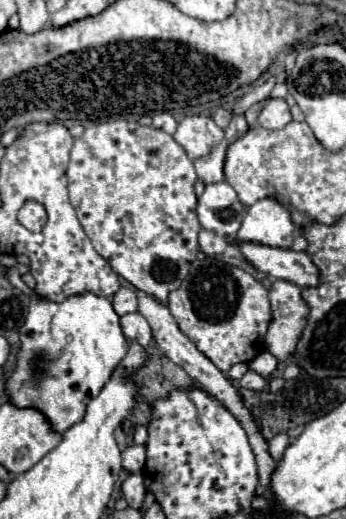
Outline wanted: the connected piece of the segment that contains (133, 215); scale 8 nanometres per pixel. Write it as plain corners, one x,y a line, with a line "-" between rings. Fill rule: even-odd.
110,118
98,124
92,124
84,130
84,134
80,138
74,140
72,152
70,152
70,166
68,166
68,192
70,192
70,202
78,214
80,224
84,226
84,232
88,234
94,250
112,266
112,270
116,270
116,274
120,274
124,280
128,280
136,290
142,290
150,296
154,296
156,300
160,300
160,304
166,306
168,302
168,294
172,290
178,290
178,286
182,284
182,278
188,276
190,270
190,262
196,260
198,256
198,232
200,232
200,222
198,222
198,214
196,214
196,194
194,194
194,182
196,182
196,172
194,172
194,164
192,160
186,156
184,148
166,132
154,128
154,126
140,126
134,120
124,120
124,118

